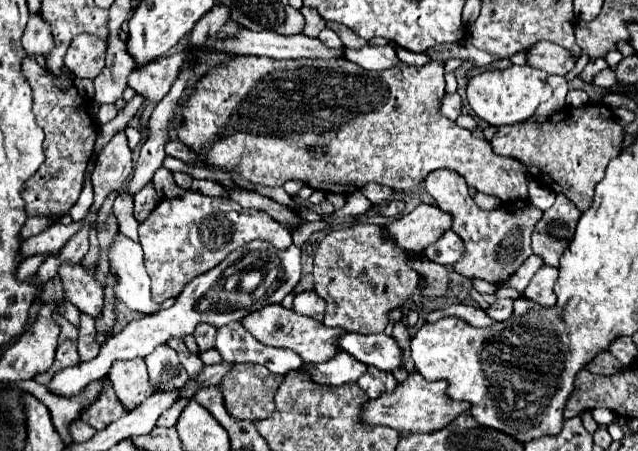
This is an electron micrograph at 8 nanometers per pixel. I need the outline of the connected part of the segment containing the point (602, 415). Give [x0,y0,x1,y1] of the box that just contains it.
[592,408,615,425]

